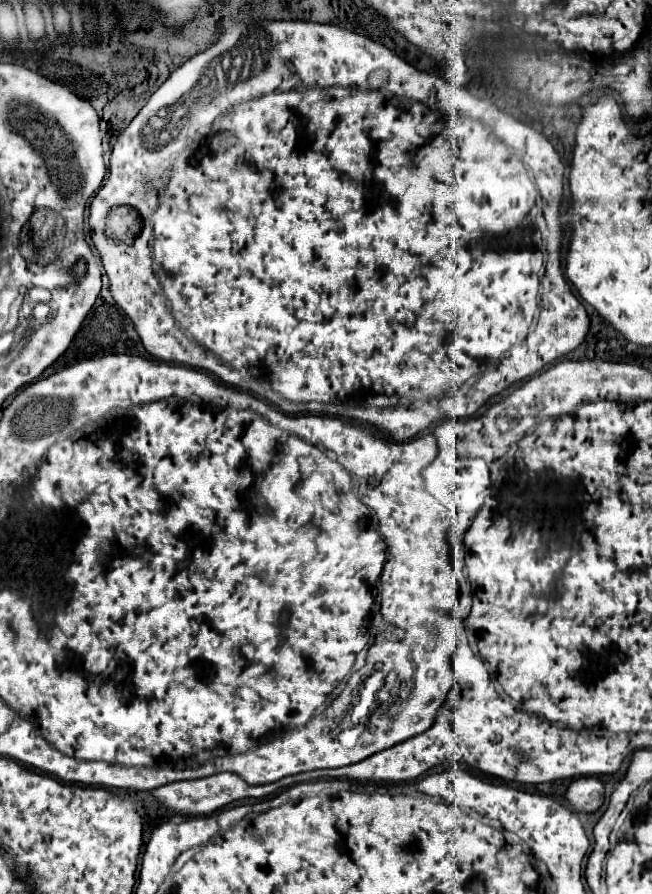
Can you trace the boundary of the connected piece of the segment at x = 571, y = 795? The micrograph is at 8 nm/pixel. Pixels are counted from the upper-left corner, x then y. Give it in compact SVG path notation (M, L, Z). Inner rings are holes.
M578 777L570 783L566 799L574 811L594 813L604 803L604 785L594 777Z

